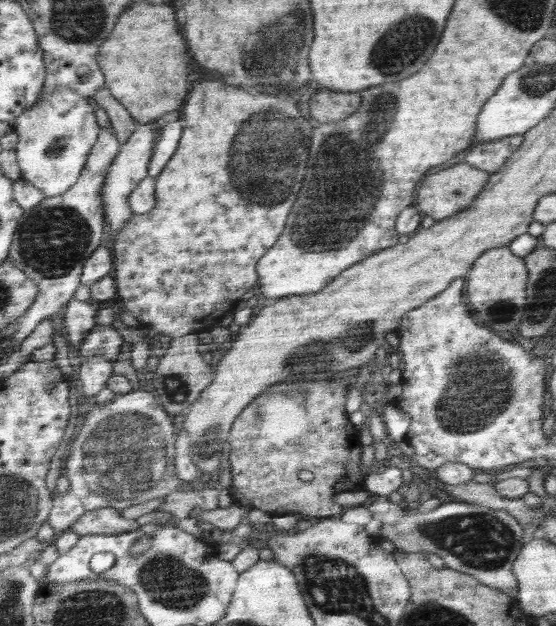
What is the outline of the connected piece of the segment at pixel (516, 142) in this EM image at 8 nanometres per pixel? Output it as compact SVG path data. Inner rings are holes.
M515 135L478 144L469 149L463 161L489 174L496 173L505 165L506 160L522 145L522 142L523 135Z

